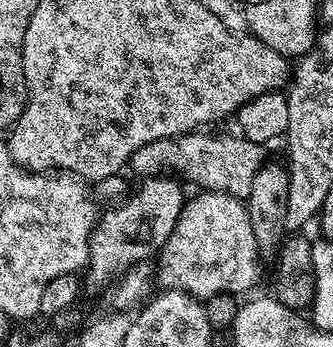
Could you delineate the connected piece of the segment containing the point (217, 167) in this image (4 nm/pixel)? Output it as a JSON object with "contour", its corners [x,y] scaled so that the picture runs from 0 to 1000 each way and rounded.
{"contour":[[[598,375],[562,389],[532,389],[523,401],[477,401],[426,418],[396,444],[393,490],[408,490],[420,510],[468,510],[483,499],[526,499],[556,530],[580,527],[589,545],[664,550],[682,562],[700,562],[706,573],[739,576],[763,504],[799,467],[796,427],[784,415],[733,398],[718,383],[700,383],[700,389],[613,386],[610,375]]]}

